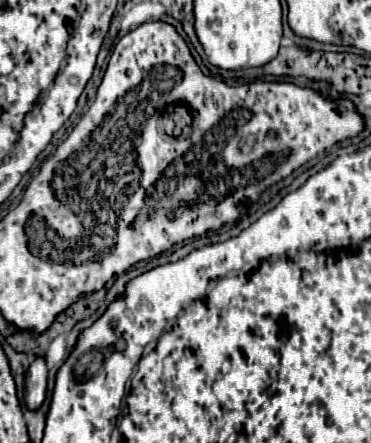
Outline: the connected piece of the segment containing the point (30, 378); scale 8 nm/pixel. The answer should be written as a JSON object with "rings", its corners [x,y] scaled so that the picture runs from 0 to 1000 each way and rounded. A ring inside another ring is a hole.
{"rings":[[[116,808],[89,813],[67,844],[67,912],[78,926],[105,926],[127,894],[127,826]]]}

